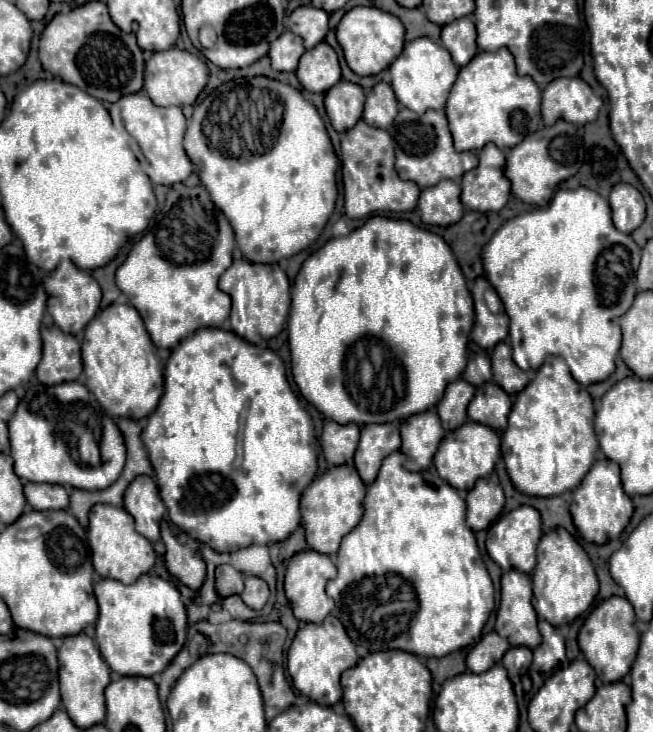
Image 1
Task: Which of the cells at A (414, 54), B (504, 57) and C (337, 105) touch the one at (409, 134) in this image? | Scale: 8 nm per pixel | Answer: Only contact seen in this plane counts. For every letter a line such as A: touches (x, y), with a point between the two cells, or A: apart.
A: touches (421, 113)
B: touches (452, 138)
C: apart

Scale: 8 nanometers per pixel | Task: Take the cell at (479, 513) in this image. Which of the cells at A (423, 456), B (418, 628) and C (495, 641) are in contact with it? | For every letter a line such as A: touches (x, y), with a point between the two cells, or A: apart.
A: apart
B: touches (465, 516)
C: apart

